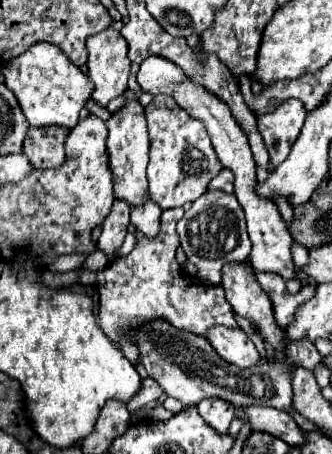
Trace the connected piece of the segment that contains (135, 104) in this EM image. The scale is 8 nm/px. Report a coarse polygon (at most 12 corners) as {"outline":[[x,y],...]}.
{"outline":[[128,99],[106,121],[114,195],[144,203],[148,131]]}

